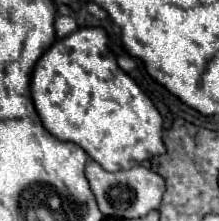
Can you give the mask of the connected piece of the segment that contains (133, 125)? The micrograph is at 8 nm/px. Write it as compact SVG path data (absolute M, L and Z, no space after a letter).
M83 27L69 37L55 41L53 47L35 65L31 95L43 127L53 137L79 145L105 171L131 169L151 159L153 155L165 153L165 145L161 139L163 119L159 111L155 109L151 99L137 87L137 83L117 67L115 57L107 49L107 35L101 27Z

